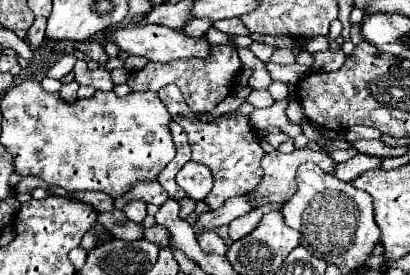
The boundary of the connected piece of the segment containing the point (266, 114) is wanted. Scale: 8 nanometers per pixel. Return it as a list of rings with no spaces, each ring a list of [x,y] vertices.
[[[290,92],[284,100],[276,100],[270,108],[260,108],[260,110],[254,110],[250,116],[248,116],[248,124],[254,128],[254,130],[264,130],[268,126],[278,126],[284,130],[284,134],[288,134],[290,138],[296,138],[298,134],[302,134],[302,128],[300,126],[294,126],[288,122],[286,118],[286,106],[288,102],[294,98],[294,92]]]

